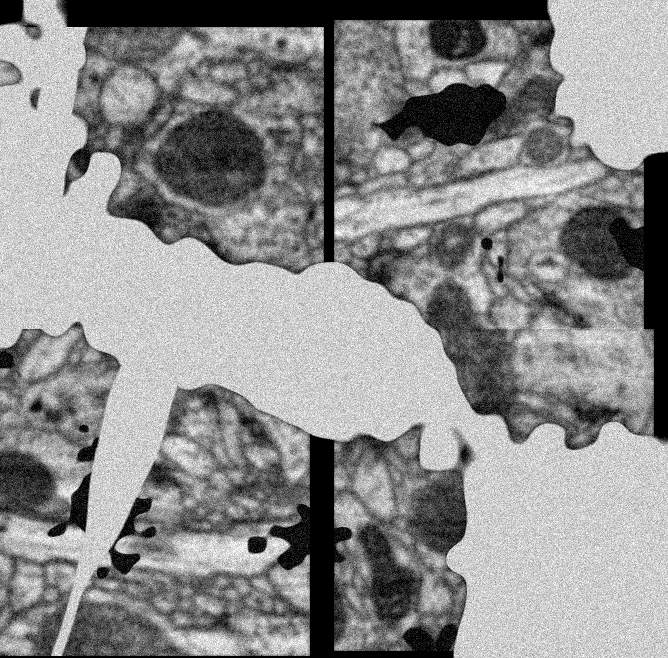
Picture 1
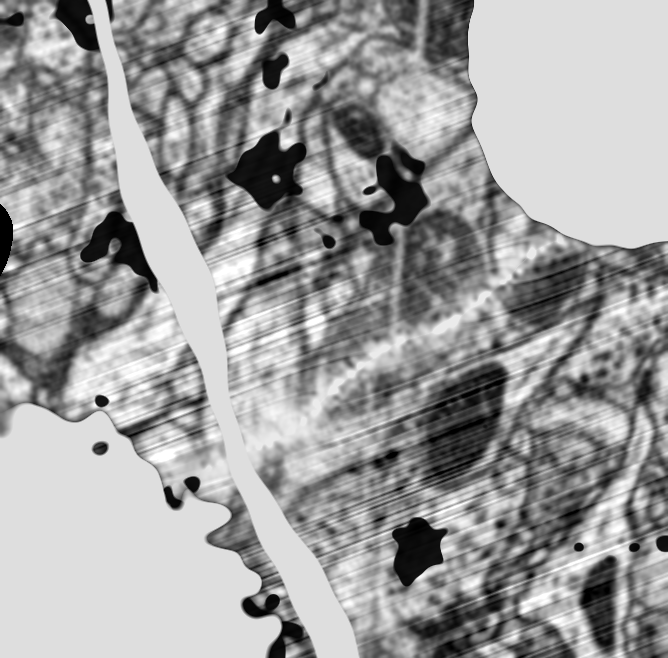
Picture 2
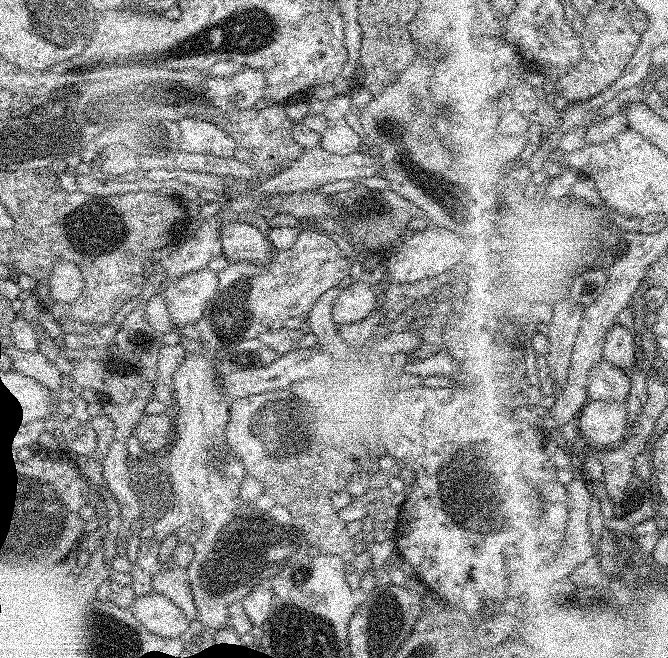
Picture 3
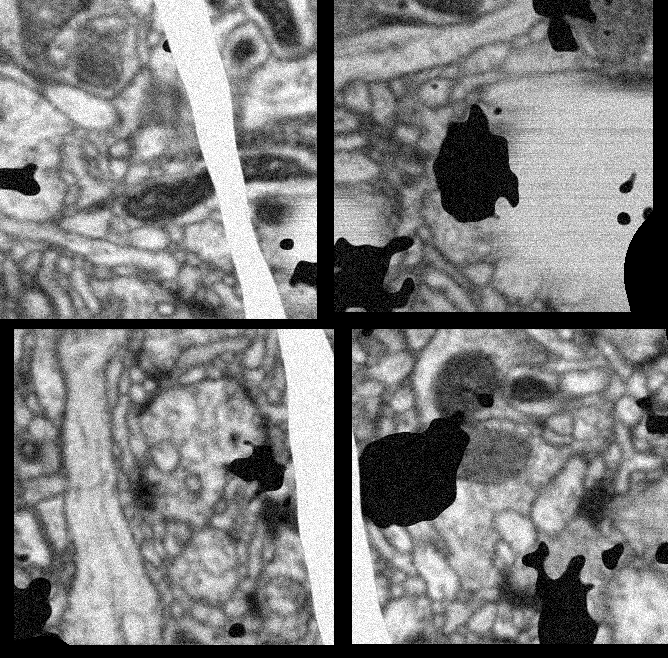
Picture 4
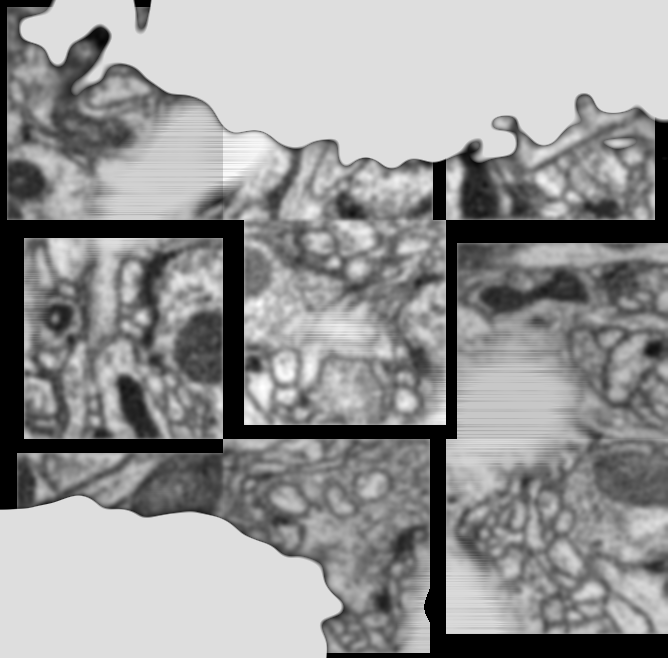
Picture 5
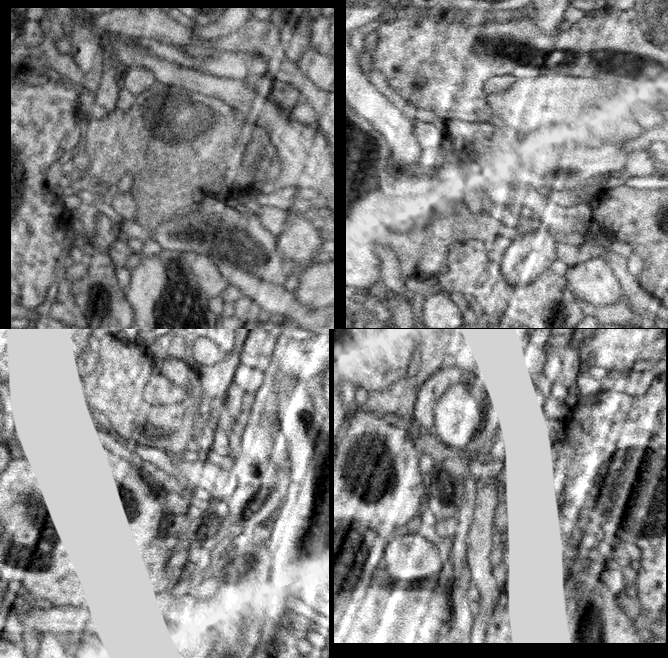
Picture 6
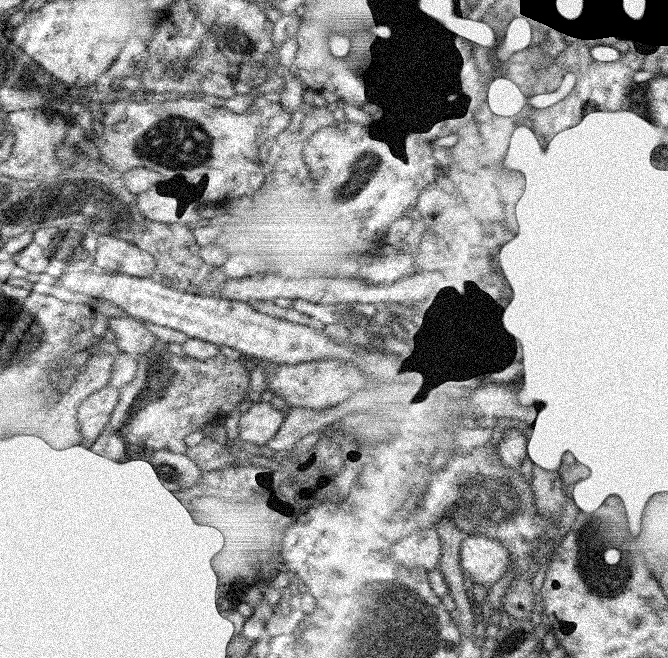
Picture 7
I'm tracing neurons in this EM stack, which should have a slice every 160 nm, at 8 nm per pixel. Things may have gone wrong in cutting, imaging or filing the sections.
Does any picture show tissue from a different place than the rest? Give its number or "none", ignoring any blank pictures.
2

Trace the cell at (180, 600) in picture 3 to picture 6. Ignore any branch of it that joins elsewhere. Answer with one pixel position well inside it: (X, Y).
(300, 242)

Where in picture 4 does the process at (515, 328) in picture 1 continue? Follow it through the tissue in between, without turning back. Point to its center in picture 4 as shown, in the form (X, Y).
(517, 279)

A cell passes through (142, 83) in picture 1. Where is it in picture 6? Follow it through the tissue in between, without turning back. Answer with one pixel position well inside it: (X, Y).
(457, 417)

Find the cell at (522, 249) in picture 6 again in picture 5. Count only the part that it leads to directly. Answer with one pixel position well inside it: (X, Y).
(632, 357)

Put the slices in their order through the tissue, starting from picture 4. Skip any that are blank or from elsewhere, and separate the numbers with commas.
4, 5, 6, 3, 7, 1

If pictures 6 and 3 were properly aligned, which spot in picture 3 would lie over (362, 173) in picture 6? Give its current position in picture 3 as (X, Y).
(389, 146)

